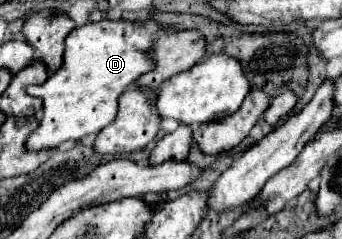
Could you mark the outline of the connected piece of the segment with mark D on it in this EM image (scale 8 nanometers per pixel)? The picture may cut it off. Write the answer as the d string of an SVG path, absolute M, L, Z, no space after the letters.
M102 19L76 27L66 37L66 51L62 67L52 73L46 83L32 85L30 95L42 97L44 109L38 129L28 137L26 147L32 151L56 149L64 141L82 139L84 135L98 133L116 119L118 97L128 85L136 83L140 75L152 71L152 43L162 35L162 25L154 19L142 23L126 19Z

